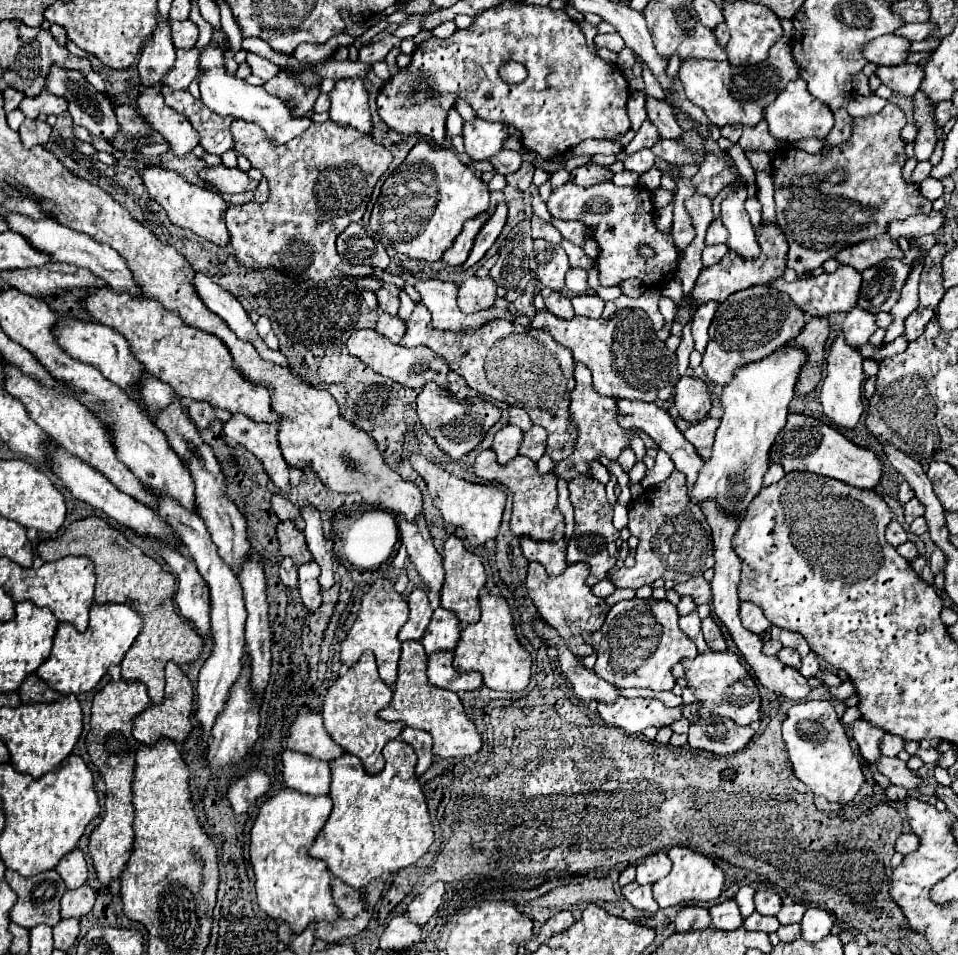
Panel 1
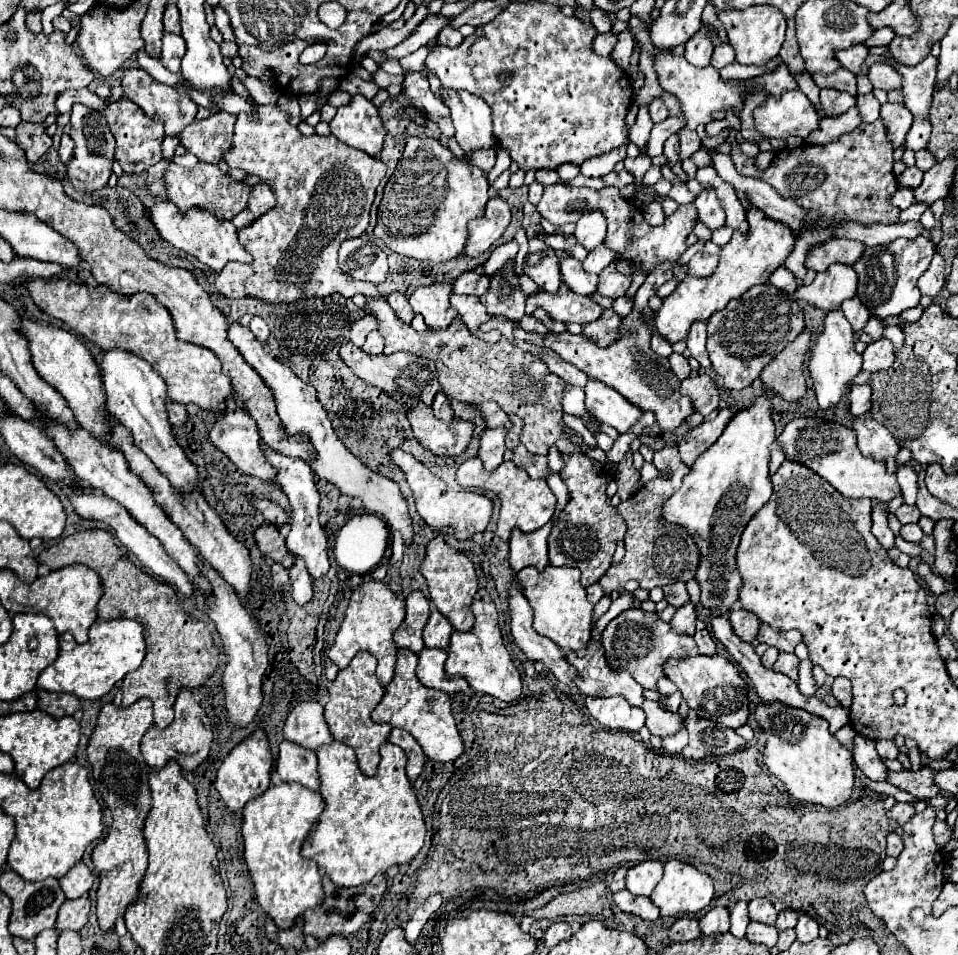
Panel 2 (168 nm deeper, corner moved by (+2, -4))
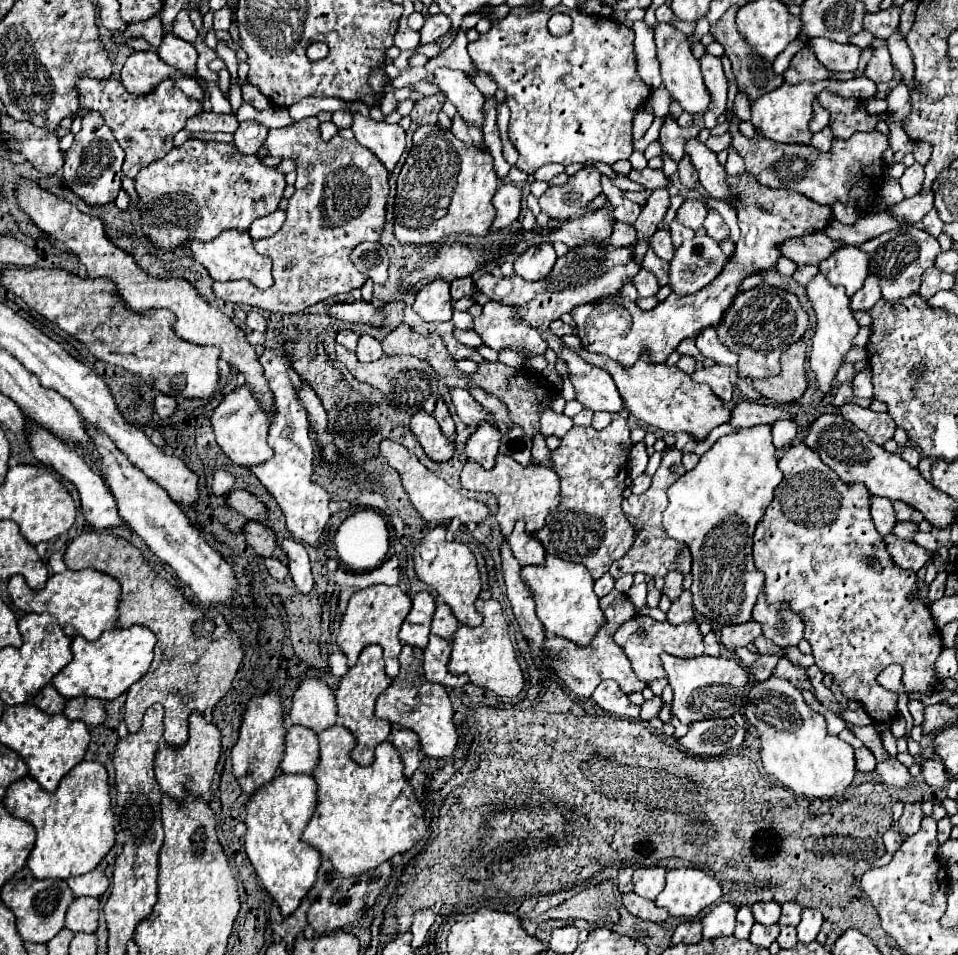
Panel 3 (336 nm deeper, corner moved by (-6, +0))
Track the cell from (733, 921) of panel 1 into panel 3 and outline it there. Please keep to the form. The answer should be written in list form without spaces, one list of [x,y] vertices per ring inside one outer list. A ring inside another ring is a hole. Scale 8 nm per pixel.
[[[717,904],[703,920],[703,938],[721,938],[731,936],[735,930],[735,912],[733,904]]]

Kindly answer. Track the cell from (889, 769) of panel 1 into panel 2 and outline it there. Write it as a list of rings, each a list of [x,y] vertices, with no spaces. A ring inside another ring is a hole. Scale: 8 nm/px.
[[[857,734],[853,756],[855,756],[855,764],[865,772],[867,778],[885,780],[885,774],[889,774],[885,762],[875,752],[875,742],[871,738]]]

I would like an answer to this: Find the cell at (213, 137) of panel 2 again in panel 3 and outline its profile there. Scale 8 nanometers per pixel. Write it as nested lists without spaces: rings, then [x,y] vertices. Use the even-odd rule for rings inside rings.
[[[245,120],[235,132],[235,146],[243,154],[257,154],[267,138],[267,128],[255,120]]]

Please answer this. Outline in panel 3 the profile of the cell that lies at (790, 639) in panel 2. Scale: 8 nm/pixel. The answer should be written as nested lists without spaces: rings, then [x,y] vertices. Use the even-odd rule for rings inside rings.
[[[761,592],[755,602],[753,620],[761,624],[763,636],[781,648],[797,646],[803,640],[803,620],[789,604],[769,604],[765,592]]]

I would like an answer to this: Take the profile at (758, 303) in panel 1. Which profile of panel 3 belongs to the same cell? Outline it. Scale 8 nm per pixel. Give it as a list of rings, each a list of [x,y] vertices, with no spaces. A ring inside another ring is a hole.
[[[761,284],[735,296],[733,304],[725,312],[717,326],[719,340],[739,356],[737,368],[743,378],[767,378],[779,372],[781,354],[807,330],[807,312],[799,306],[797,296]]]

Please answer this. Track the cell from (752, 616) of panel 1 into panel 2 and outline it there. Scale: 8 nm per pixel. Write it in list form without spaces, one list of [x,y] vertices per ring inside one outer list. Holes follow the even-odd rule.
[[[733,608],[733,612],[729,614],[729,622],[735,630],[735,634],[745,640],[745,642],[753,642],[757,638],[757,630],[759,630],[759,620],[753,612],[747,612],[743,608]]]

